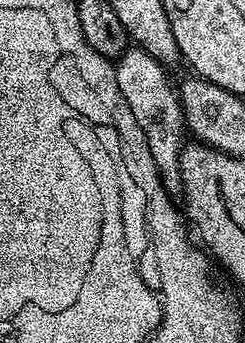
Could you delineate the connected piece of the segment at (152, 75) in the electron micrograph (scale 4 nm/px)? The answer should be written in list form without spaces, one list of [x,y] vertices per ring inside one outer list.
[[[127,48],[116,59],[114,71],[116,84],[120,84],[120,92],[124,100],[128,100],[128,108],[132,108],[132,116],[136,116],[136,124],[140,124],[144,132],[144,140],[148,140],[148,152],[152,152],[152,160],[162,175],[166,189],[171,192],[181,191],[180,156],[188,131],[182,117],[180,94],[175,83],[173,86],[166,75],[169,74],[167,67],[140,48]]]

